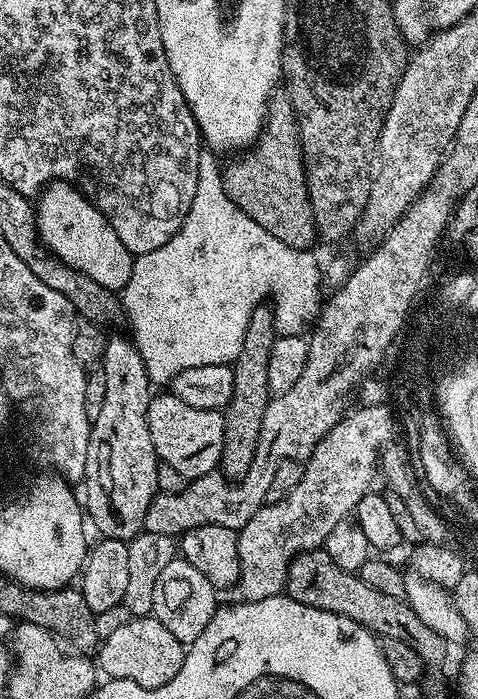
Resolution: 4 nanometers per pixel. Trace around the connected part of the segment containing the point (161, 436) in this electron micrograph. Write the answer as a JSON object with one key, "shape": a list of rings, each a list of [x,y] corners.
{"shape":[[[171,394],[153,395],[148,407],[148,425],[150,426],[150,442],[154,442],[154,450],[160,463],[178,470],[188,481],[194,481],[202,474],[217,471],[222,454],[222,438],[224,437],[224,413],[214,409],[202,410],[198,406],[190,406],[182,402],[182,398]]]}

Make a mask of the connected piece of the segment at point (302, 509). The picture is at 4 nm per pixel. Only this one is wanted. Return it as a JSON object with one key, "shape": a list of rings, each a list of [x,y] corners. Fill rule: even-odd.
{"shape":[[[356,408],[351,409],[345,413],[343,419],[339,420],[334,427],[331,428],[326,438],[319,442],[318,446],[311,452],[308,459],[305,461],[302,479],[297,486],[282,500],[265,503],[258,511],[255,512],[254,517],[250,518],[248,523],[240,528],[238,531],[238,566],[240,567],[240,583],[238,585],[238,592],[241,592],[243,599],[248,602],[263,602],[266,598],[271,596],[281,595],[285,591],[286,583],[288,581],[288,567],[290,562],[297,556],[299,552],[309,552],[315,548],[323,545],[324,539],[330,534],[330,530],[334,530],[334,526],[338,526],[341,521],[347,519],[356,509],[358,502],[364,497],[365,493],[369,491],[374,472],[378,470],[379,457],[384,448],[393,441],[395,434],[389,430],[384,432],[384,428],[388,427],[382,422],[380,428],[376,428],[376,424],[360,424],[360,413]]]}

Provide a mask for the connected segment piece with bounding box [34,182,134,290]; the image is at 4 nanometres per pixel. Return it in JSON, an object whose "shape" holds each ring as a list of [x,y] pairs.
{"shape":[[[53,182],[39,193],[34,207],[36,234],[41,244],[63,264],[94,278],[98,286],[123,290],[126,282],[130,282],[132,252],[122,246],[122,238],[118,238],[114,226],[110,226],[108,219],[80,193],[79,188],[67,182]]]}

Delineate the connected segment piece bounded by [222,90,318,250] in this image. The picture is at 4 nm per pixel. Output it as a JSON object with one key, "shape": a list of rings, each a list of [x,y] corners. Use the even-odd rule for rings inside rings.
{"shape":[[[277,90],[268,97],[268,117],[264,119],[264,128],[251,148],[239,153],[222,168],[224,189],[226,194],[238,206],[238,210],[246,210],[262,230],[270,230],[278,242],[286,242],[288,249],[311,249],[312,243],[317,243],[316,219],[308,197],[308,183],[304,180],[304,153],[300,151],[300,131],[296,125],[296,116],[292,112],[292,103],[287,91]]]}

